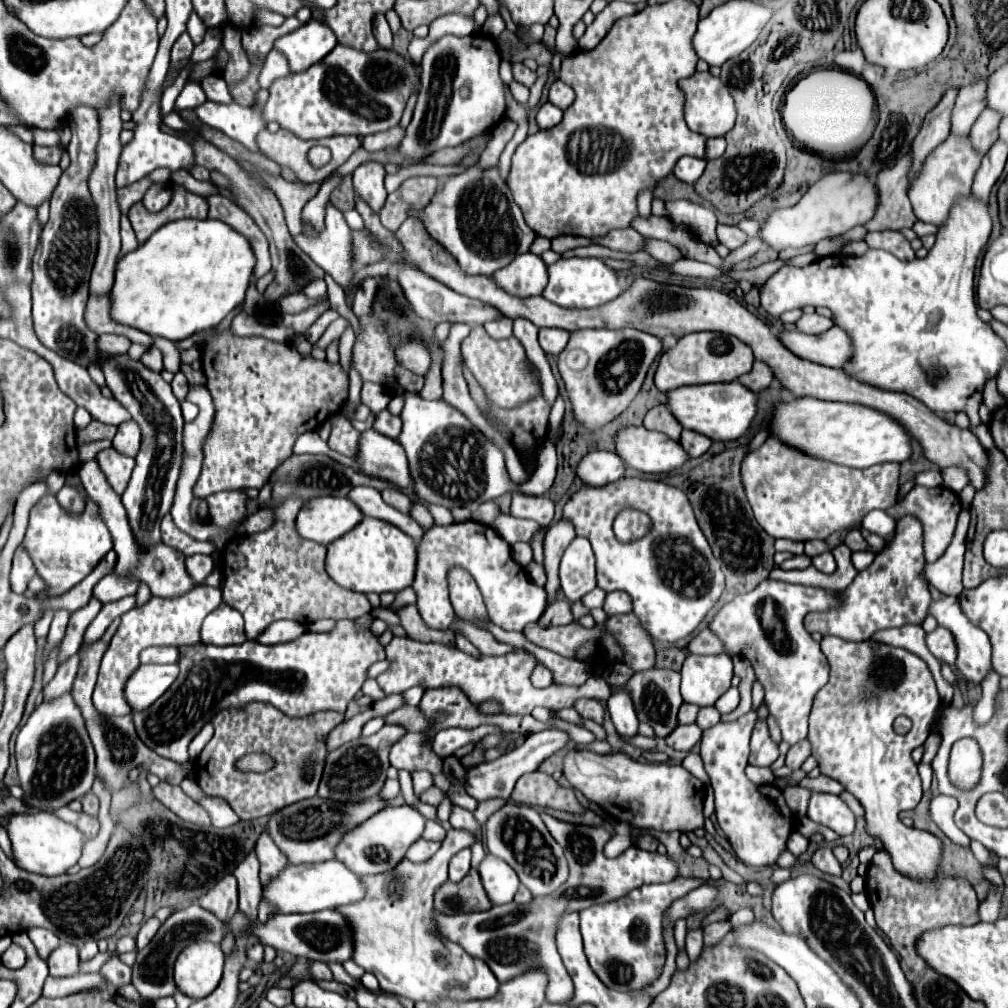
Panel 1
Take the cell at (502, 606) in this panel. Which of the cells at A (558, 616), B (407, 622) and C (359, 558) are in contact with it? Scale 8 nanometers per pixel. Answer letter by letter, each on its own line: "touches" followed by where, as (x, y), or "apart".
A: touches (543, 611)
B: touches (427, 624)
C: touches (415, 563)

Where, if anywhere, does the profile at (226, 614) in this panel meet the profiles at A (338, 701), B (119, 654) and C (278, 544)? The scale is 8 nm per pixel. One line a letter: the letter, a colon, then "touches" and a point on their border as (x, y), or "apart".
A: touches (222, 645)
B: touches (205, 617)
C: touches (241, 616)

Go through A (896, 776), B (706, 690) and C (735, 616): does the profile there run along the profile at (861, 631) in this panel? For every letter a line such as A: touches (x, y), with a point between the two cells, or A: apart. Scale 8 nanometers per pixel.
A: touches (845, 639)
B: apart
C: touches (820, 611)

